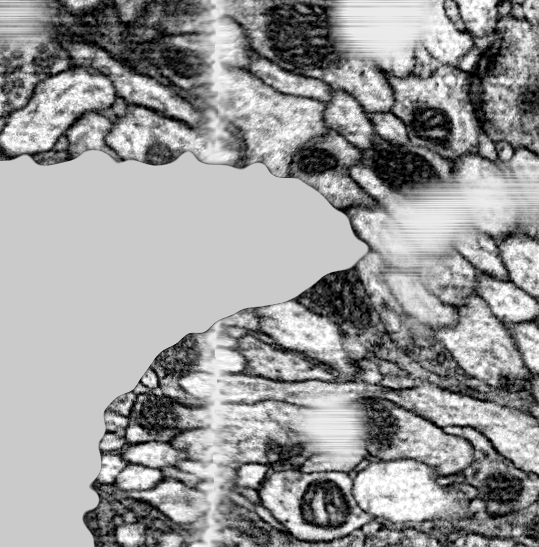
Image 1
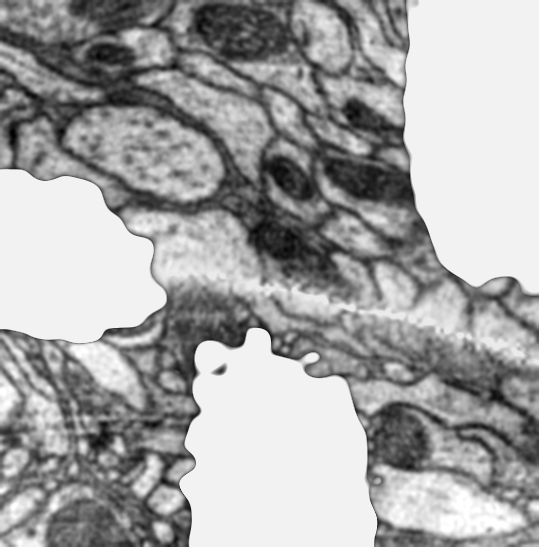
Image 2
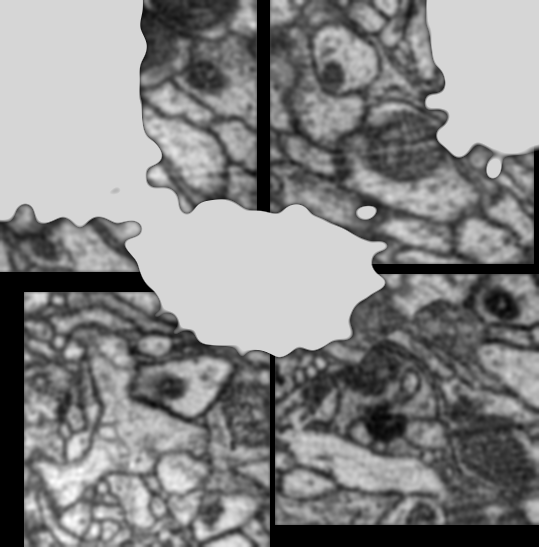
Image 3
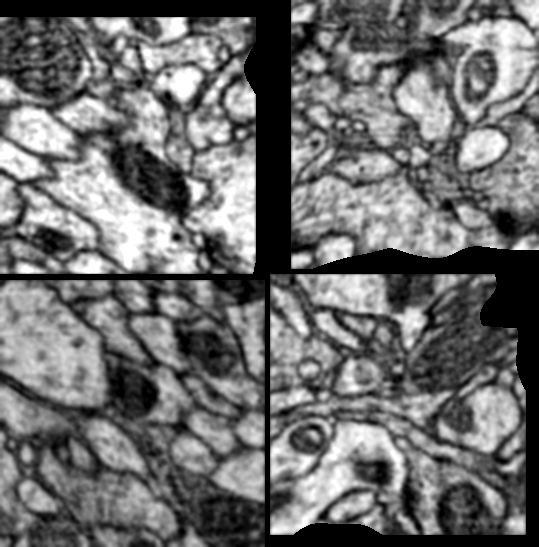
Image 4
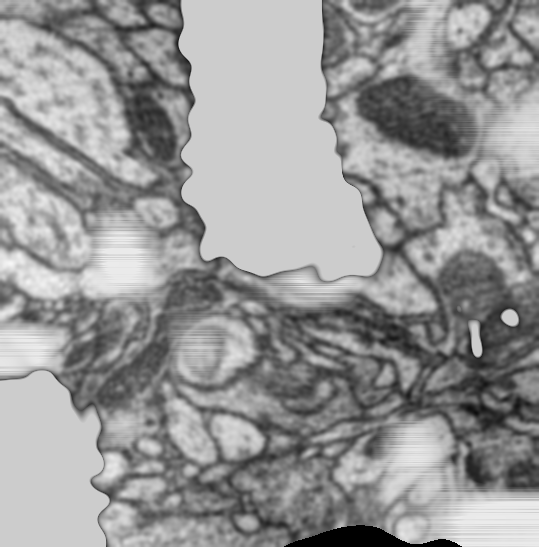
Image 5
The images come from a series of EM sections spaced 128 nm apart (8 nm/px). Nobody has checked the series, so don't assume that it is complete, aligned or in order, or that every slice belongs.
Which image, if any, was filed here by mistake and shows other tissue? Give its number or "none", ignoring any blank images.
none

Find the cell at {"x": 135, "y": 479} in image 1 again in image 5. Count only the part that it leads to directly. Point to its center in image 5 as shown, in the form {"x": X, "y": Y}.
{"x": 240, "y": 438}

